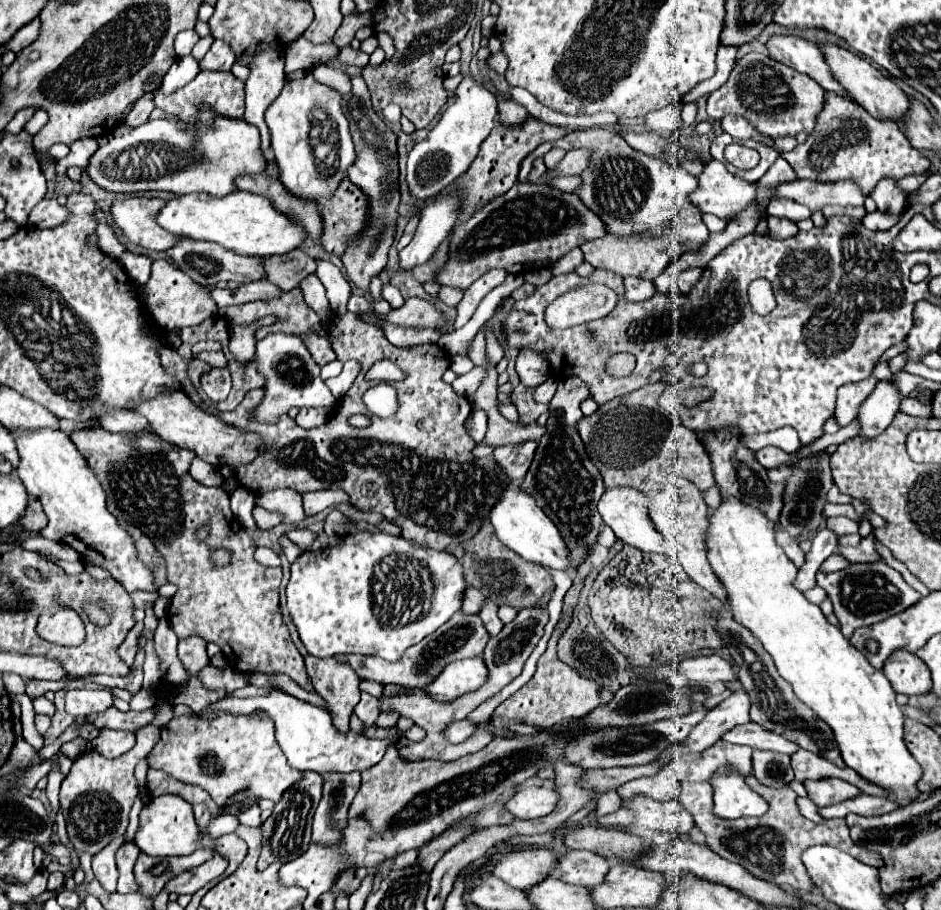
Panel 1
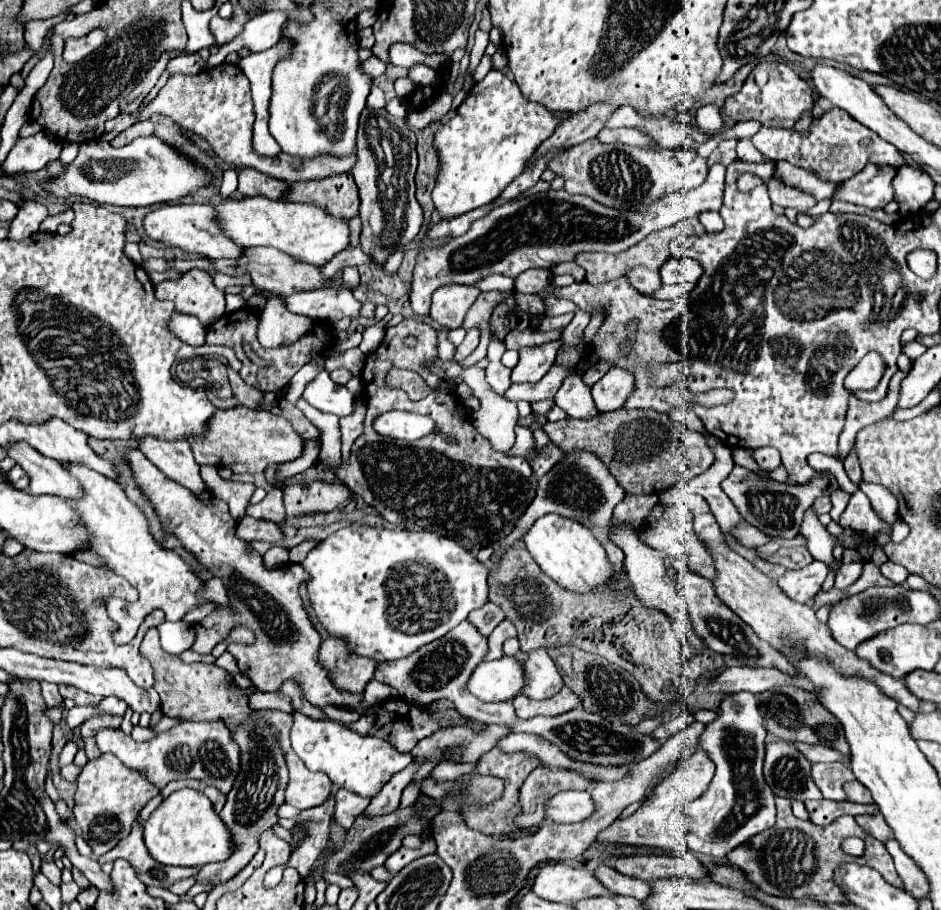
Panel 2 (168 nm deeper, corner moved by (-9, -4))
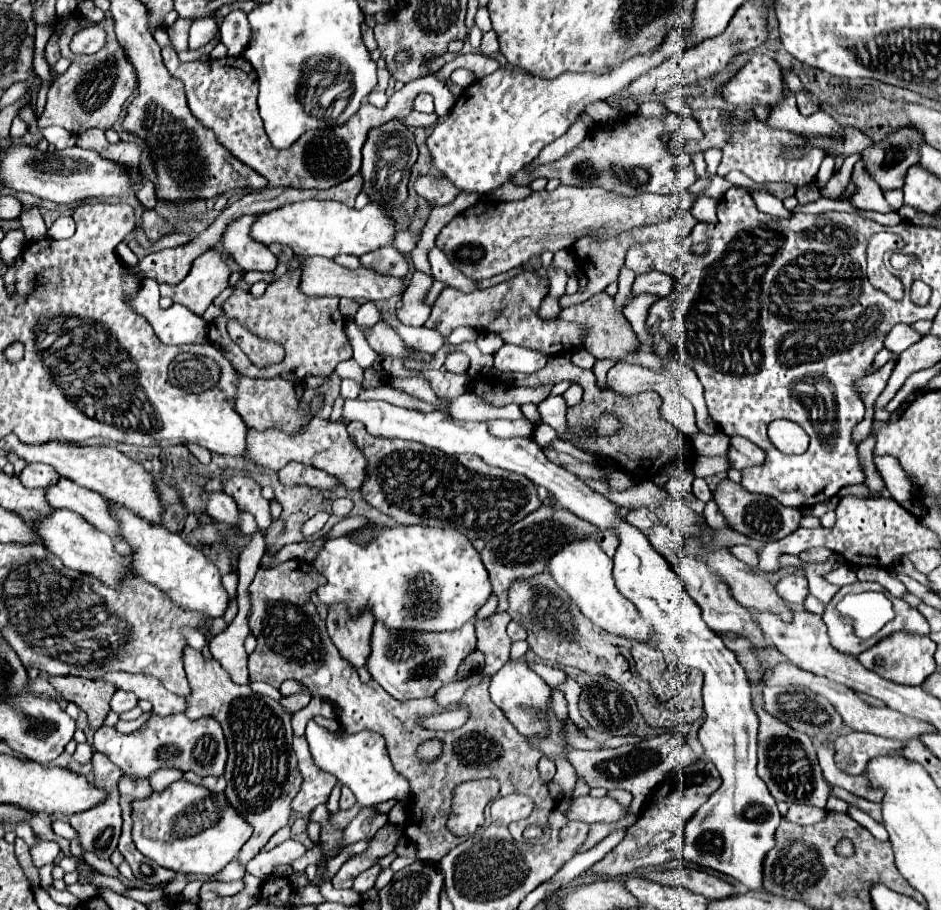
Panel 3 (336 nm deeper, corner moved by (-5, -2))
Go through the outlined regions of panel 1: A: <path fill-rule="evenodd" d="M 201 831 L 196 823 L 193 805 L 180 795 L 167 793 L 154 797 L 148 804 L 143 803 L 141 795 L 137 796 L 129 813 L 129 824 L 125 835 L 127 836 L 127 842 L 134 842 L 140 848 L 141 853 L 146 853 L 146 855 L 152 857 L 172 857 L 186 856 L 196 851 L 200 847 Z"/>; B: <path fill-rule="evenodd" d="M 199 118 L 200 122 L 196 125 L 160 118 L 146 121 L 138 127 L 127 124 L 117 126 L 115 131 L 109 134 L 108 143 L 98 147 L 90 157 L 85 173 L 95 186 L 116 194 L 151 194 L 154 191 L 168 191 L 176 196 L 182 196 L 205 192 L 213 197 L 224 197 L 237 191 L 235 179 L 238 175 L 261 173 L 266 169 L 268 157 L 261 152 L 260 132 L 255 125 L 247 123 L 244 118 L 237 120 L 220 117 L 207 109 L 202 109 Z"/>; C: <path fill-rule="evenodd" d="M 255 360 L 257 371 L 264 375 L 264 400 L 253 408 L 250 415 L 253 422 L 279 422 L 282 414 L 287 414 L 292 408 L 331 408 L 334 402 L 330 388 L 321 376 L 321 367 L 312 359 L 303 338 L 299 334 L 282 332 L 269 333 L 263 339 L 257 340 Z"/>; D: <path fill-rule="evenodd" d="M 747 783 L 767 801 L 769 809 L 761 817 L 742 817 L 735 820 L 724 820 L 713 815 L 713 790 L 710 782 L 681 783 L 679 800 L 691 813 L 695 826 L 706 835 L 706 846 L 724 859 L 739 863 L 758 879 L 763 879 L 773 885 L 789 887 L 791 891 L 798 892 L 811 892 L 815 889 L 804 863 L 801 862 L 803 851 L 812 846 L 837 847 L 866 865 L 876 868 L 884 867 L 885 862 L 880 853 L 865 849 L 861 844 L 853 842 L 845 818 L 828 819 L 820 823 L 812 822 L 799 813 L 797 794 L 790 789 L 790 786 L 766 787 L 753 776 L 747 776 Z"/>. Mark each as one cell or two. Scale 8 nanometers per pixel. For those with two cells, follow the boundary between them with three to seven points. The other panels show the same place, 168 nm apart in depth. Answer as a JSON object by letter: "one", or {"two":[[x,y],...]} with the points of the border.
{"A":{"two":[[145,804],[138,813],[138,823],[133,841]]},"B":"one","C":"one","D":"one"}

